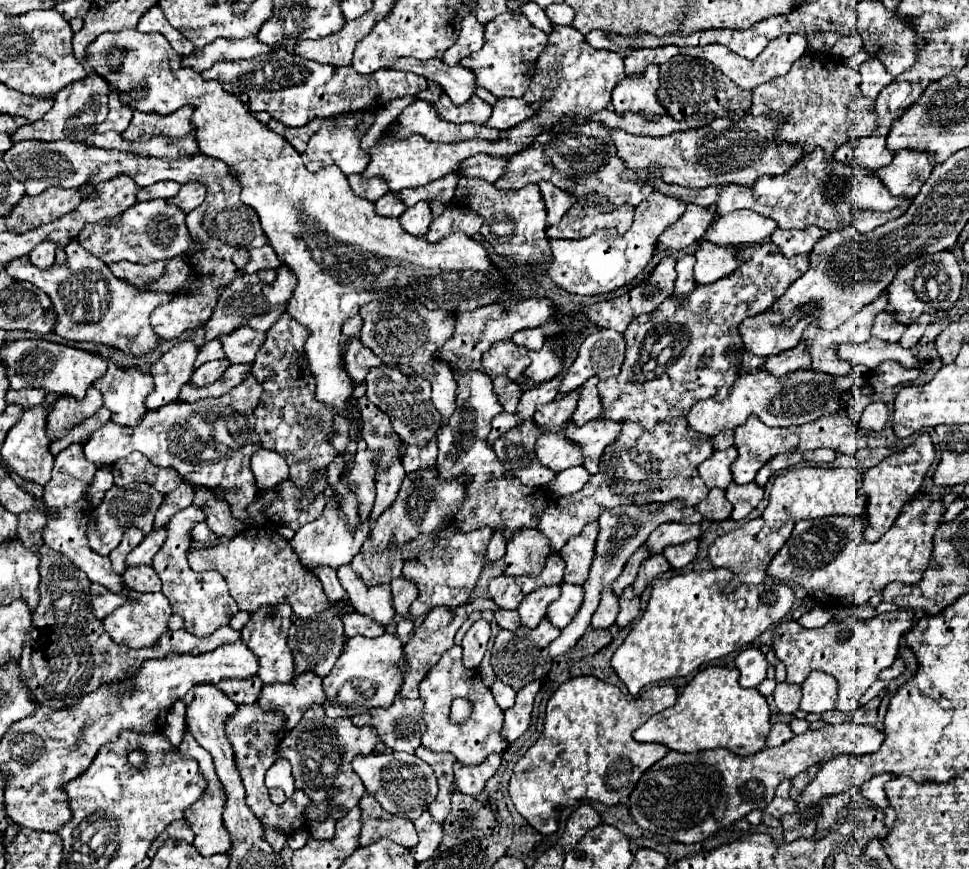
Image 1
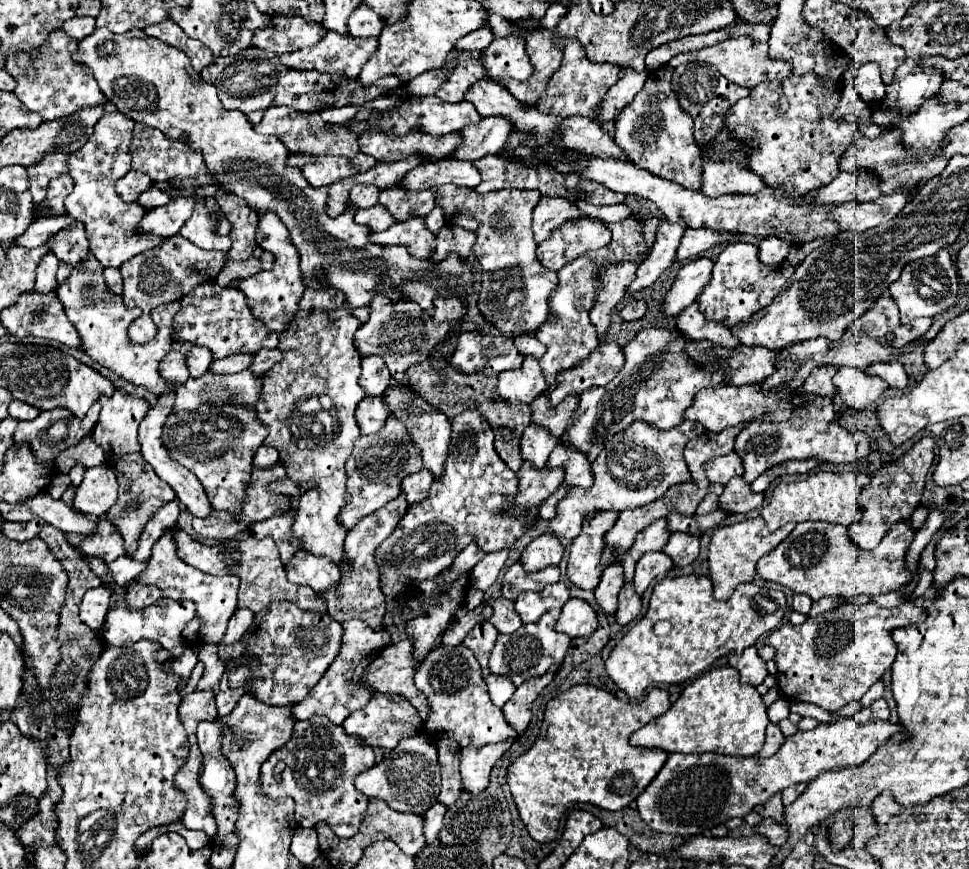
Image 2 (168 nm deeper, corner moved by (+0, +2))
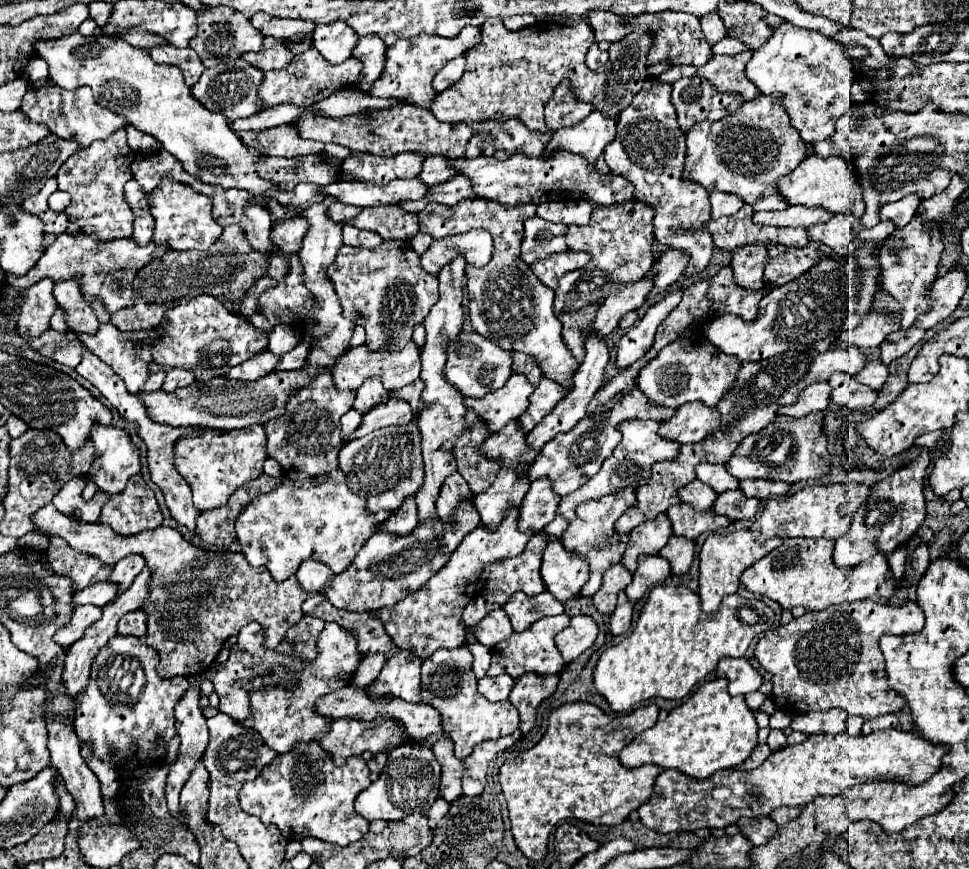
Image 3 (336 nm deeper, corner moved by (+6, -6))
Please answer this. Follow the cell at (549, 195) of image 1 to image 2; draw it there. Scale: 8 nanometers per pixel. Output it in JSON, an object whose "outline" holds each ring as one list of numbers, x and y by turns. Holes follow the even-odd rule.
{"outline":[[542,197,532,211,534,239,540,243,550,237,550,231,560,227,568,219,580,217,580,209,564,197]]}

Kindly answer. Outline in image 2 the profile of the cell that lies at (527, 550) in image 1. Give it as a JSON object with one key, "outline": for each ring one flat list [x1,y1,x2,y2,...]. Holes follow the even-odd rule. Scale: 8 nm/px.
{"outline":[[544,533,544,535,532,539,520,555,520,563,528,573,540,571,548,565,558,565,560,559,562,559,562,545,550,533]]}

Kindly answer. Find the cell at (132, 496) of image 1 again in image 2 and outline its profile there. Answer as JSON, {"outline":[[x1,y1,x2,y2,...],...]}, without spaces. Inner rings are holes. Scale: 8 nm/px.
{"outline":[[100,519,98,529,94,533,80,535,80,543,78,543,78,533,66,533,66,541,72,547,80,547,82,553,104,557,104,561,108,561,108,563,112,563,116,557,124,555,120,531,108,519]]}

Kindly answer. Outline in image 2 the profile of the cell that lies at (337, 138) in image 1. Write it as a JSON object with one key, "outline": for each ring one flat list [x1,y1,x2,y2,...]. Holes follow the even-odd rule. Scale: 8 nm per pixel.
{"outline":[[322,153,322,155,316,155,314,163,308,163,302,169,302,173,310,181,310,185,322,187,322,185,332,185,334,181,340,181,344,177,356,175,358,169,350,163,348,157]]}

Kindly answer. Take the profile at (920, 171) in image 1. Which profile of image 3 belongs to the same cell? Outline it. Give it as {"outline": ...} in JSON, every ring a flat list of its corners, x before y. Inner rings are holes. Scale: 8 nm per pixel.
{"outline":[[794,205,794,207,786,207,784,211,754,213,754,223,772,225,772,227,810,227,828,221,830,217,832,213,826,213,824,209,806,209,802,205]]}

